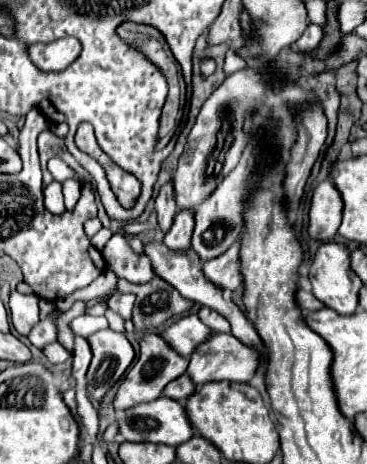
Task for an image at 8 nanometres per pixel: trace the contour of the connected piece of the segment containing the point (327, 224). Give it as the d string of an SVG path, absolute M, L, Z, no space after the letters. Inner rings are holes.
M322 181L314 189L312 197L308 225L310 237L320 241L332 241L342 221L342 209L344 203L340 199L340 191L336 191L336 185L332 181Z

